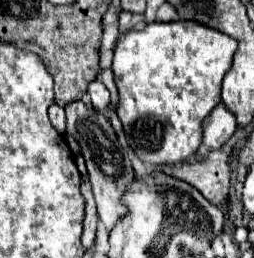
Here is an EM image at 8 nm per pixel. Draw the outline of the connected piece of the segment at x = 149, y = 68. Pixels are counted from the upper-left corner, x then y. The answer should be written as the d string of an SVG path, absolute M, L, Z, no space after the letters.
M172 21L150 23L142 31L128 31L118 39L114 49L114 83L120 93L118 119L124 125L126 141L144 163L152 165L178 165L186 163L202 143L202 121L220 103L220 89L224 73L232 65L238 43L218 33L216 29L198 25L196 21Z

